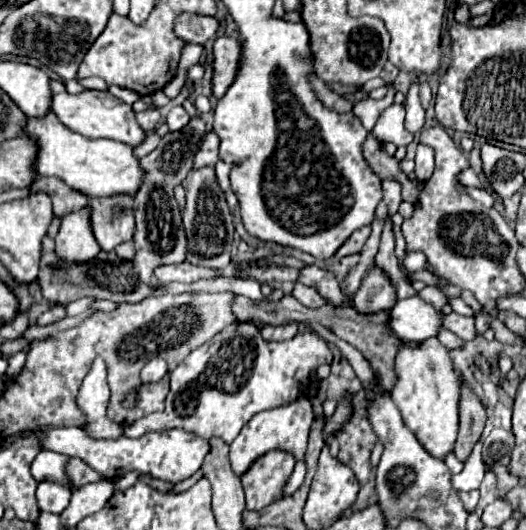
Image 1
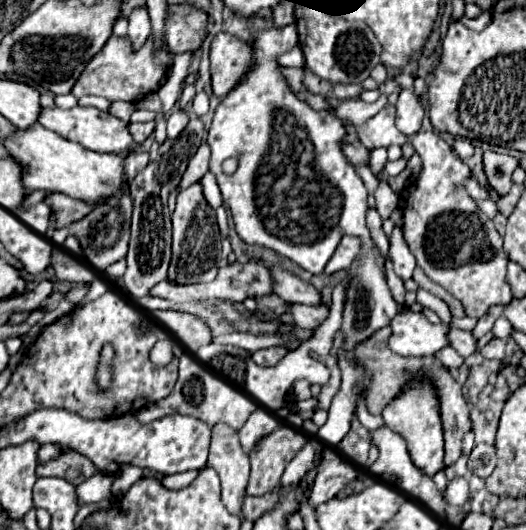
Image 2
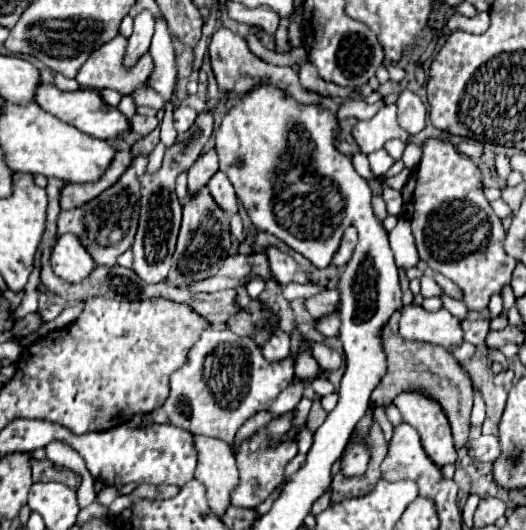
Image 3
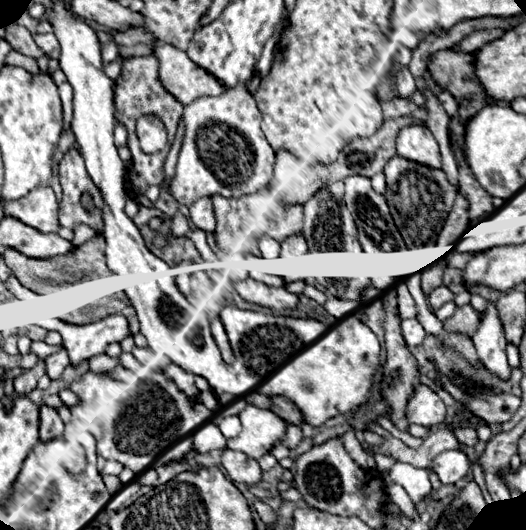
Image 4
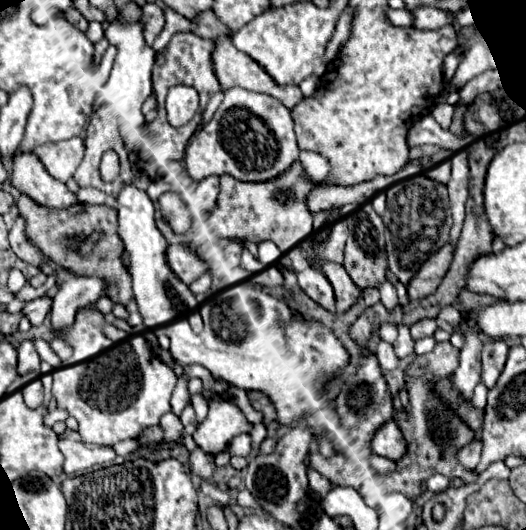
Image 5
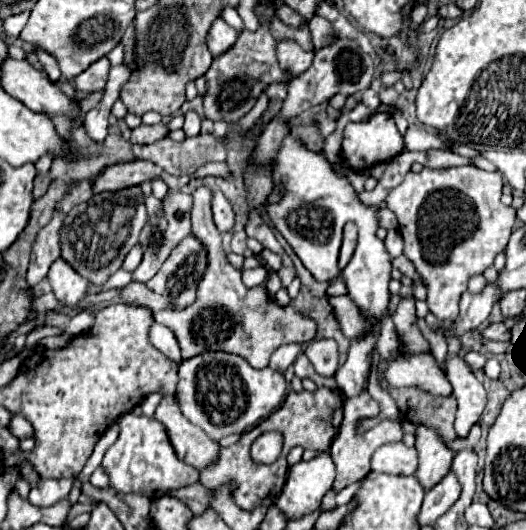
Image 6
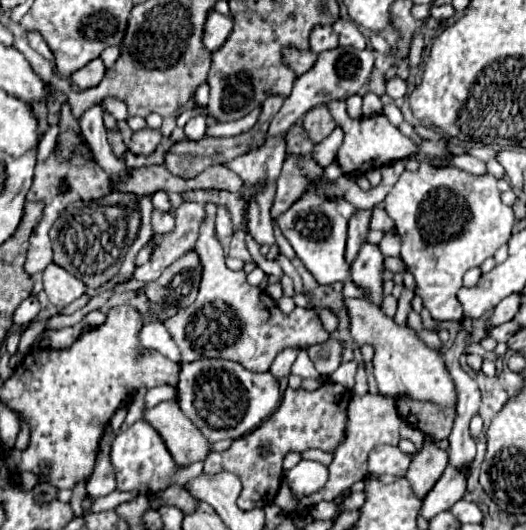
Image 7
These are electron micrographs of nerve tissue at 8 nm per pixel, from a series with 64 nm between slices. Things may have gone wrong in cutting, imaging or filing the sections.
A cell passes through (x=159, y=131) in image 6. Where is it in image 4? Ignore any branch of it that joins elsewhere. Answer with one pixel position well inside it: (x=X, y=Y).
(x=441, y=294)

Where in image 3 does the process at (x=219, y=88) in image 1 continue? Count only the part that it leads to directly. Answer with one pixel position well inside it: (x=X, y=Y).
(x=236, y=68)

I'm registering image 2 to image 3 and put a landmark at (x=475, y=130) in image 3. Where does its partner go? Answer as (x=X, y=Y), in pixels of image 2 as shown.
(x=473, y=131)

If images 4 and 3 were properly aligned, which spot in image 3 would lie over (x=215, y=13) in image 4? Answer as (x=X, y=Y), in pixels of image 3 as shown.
(x=146, y=492)

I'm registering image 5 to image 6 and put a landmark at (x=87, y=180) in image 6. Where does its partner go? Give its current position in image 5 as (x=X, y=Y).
(x=453, y=258)

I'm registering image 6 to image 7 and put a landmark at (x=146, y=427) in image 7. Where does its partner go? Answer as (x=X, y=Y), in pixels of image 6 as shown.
(x=146, y=426)

